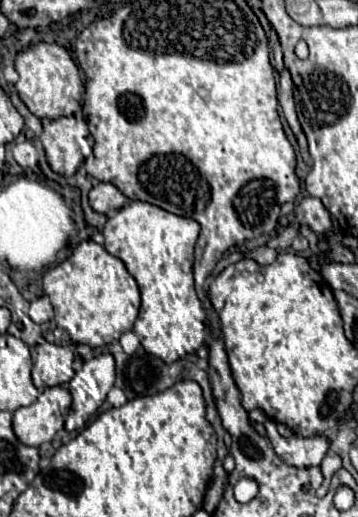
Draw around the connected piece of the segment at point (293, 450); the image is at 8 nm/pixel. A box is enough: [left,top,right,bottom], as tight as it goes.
[266,421,330,467]

